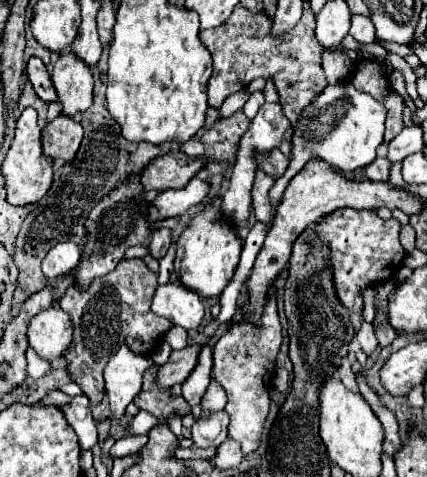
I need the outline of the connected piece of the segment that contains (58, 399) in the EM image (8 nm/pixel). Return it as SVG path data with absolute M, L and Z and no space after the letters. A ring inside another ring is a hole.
M50 391L40 403L42 403L42 405L56 405L56 407L62 407L62 405L66 405L70 399L72 399L72 397L64 395L62 391Z

